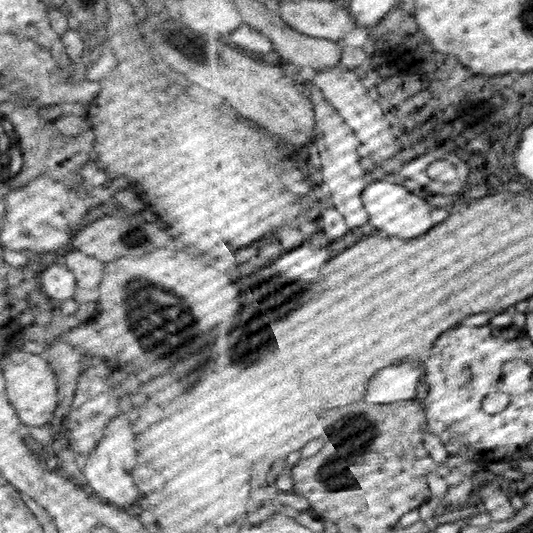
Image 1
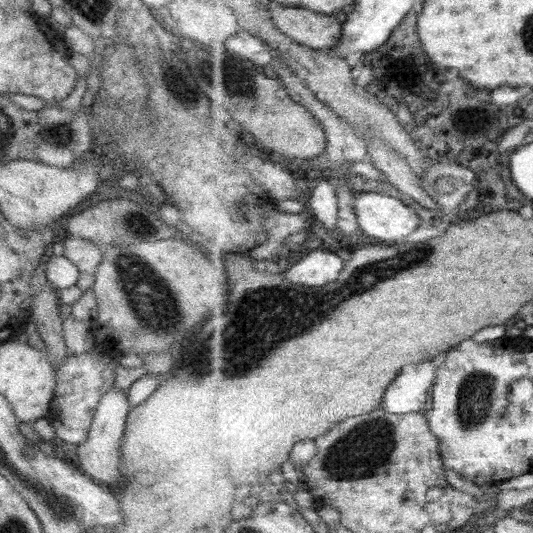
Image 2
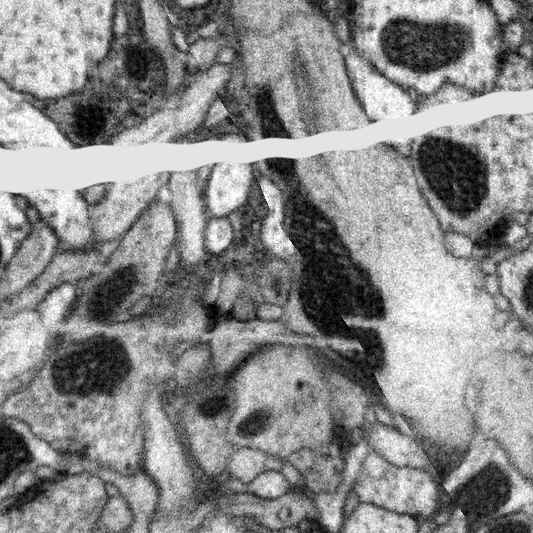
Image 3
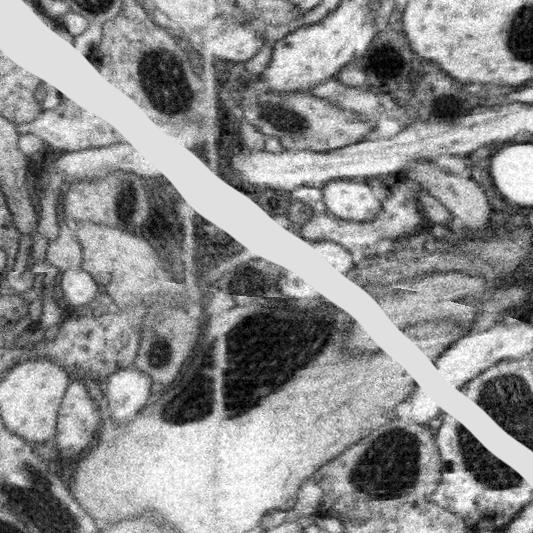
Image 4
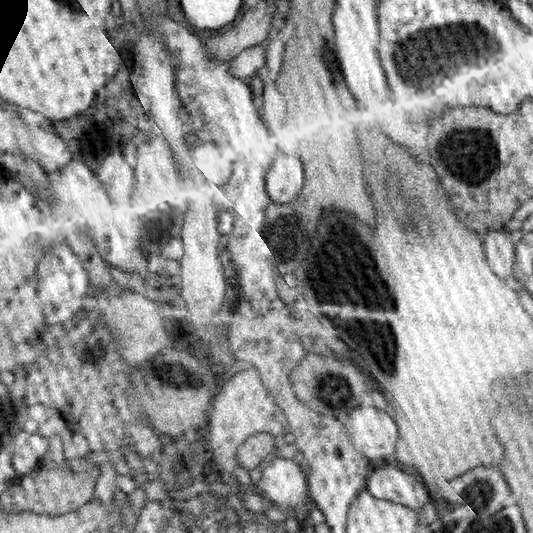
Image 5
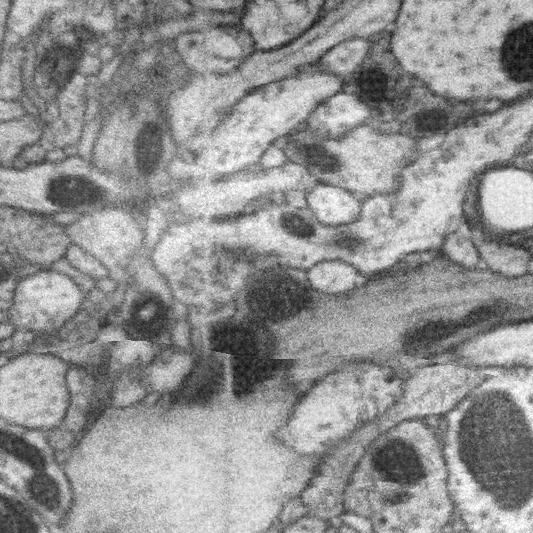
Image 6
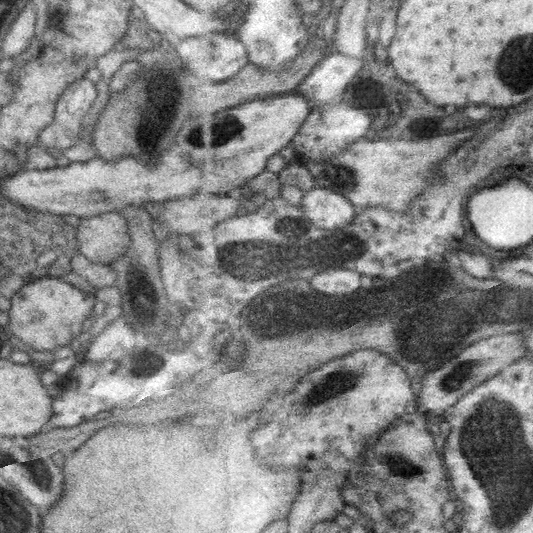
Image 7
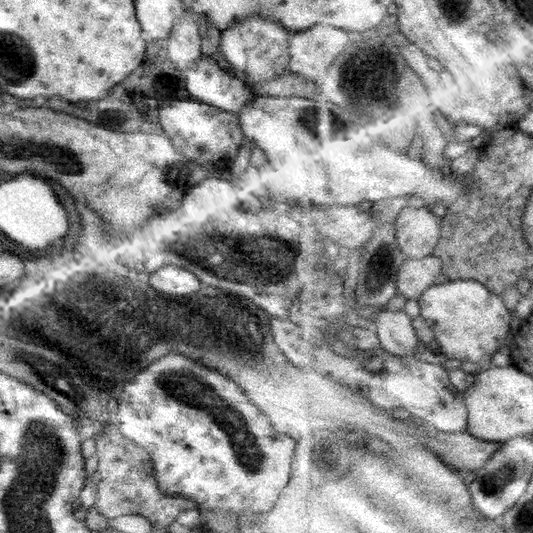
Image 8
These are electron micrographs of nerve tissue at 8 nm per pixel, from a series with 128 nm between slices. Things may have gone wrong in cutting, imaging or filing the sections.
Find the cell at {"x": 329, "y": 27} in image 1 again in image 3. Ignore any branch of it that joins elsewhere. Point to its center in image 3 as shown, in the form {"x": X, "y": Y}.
{"x": 29, "y": 262}

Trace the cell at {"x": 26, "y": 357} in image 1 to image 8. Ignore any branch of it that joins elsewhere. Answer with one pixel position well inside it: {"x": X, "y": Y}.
{"x": 504, "y": 403}

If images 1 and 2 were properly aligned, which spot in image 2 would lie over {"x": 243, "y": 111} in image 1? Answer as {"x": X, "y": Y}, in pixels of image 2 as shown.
{"x": 249, "y": 122}

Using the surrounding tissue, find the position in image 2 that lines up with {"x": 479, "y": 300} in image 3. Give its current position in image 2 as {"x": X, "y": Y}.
{"x": 250, "y": 486}

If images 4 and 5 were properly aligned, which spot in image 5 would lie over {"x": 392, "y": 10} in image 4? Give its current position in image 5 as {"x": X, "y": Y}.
{"x": 40, "y": 125}

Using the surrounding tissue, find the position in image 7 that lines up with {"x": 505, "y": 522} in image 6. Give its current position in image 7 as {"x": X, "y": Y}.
{"x": 504, "y": 517}

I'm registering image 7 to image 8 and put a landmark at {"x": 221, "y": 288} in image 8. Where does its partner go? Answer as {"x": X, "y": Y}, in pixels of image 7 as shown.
{"x": 293, "y": 289}

